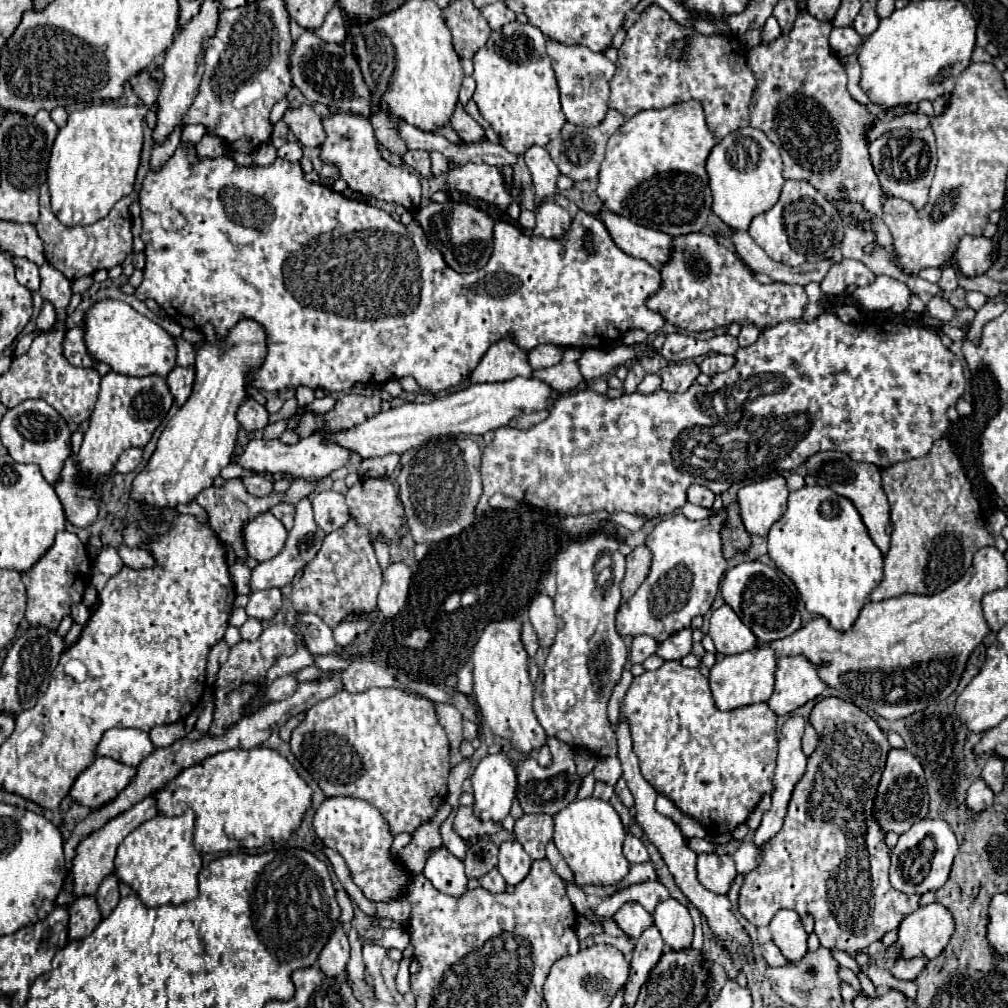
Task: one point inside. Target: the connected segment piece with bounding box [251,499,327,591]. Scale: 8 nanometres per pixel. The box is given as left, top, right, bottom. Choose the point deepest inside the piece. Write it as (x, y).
(305, 538)

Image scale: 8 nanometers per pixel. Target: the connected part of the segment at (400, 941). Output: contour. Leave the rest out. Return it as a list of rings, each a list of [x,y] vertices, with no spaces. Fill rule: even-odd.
[[[386,929],[386,934],[380,940],[365,940],[362,945],[365,944],[376,944],[382,946],[386,949],[399,949],[401,951],[405,950],[410,943],[410,938],[404,929]]]

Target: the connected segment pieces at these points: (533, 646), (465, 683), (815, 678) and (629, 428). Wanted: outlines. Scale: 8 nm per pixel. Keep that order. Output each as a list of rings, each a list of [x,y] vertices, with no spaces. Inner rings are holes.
[[[523,621],[523,635],[521,637],[523,637],[523,645],[525,645],[529,657],[533,657],[539,649],[539,637],[535,635],[535,629],[531,627],[529,621]]]
[[[463,665],[461,673],[457,673],[457,689],[465,695],[471,695],[473,691],[473,675],[471,675],[471,667]]]
[[[805,655],[781,657],[775,673],[775,691],[767,705],[775,715],[785,717],[819,697],[825,689],[827,683],[819,677],[819,667]]]
[[[823,313],[819,319],[811,323],[779,323],[775,327],[765,329],[759,339],[743,349],[737,349],[735,353],[735,367],[731,367],[725,373],[713,375],[709,385],[691,385],[685,393],[667,393],[667,391],[655,391],[651,395],[643,393],[631,393],[631,395],[621,395],[617,399],[611,399],[607,395],[595,393],[591,389],[579,391],[577,395],[561,397],[553,403],[551,415],[535,425],[533,429],[519,431],[511,427],[501,427],[495,431],[495,439],[483,449],[481,457],[481,479],[483,479],[483,493],[479,497],[475,515],[483,515],[487,501],[493,493],[503,493],[507,497],[513,497],[515,501],[529,503],[537,509],[545,509],[551,513],[559,515],[585,515],[585,513],[595,513],[595,511],[627,511],[627,513],[637,513],[643,515],[643,519],[653,521],[657,517],[669,517],[673,515],[679,507],[687,503],[687,489],[693,483],[709,487],[715,495],[725,493],[731,483],[747,483],[747,477],[751,481],[763,477],[763,473],[777,469],[777,471],[795,471],[799,465],[803,465],[811,455],[829,451],[829,441],[833,451],[843,451],[855,461],[865,461],[873,463],[877,467],[889,467],[899,461],[909,461],[915,457],[923,457],[931,447],[933,441],[941,439],[947,429],[949,429],[949,417],[947,409],[955,407],[957,401],[965,393],[965,375],[963,375],[963,365],[961,359],[947,347],[943,347],[937,331],[933,327],[923,327],[923,325],[883,325],[873,327],[851,327],[843,323],[841,319],[833,317],[833,313]]]

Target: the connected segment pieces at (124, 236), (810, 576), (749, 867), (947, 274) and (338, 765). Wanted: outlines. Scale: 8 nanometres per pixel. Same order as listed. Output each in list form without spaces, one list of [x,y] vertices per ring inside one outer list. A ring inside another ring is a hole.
[[[41,187],[41,217],[35,225],[39,237],[45,243],[45,257],[47,261],[61,271],[69,281],[93,275],[99,269],[111,269],[113,265],[121,265],[123,259],[131,253],[133,247],[133,235],[131,235],[131,215],[129,215],[129,205],[131,197],[123,197],[115,207],[109,211],[109,215],[93,225],[81,225],[81,227],[65,227],[55,213],[51,211],[49,203],[49,187]]]
[[[813,485],[789,495],[785,515],[771,527],[769,557],[795,583],[807,611],[825,617],[833,629],[847,631],[869,593],[883,579],[883,557],[873,545],[859,511],[829,487]]]
[[[753,841],[743,843],[735,853],[733,853],[733,861],[737,865],[737,873],[739,875],[747,875],[751,873],[755,867],[759,867],[759,855],[761,855],[761,847],[755,847]]]
[[[949,265],[949,267],[945,267],[943,269],[943,277],[941,277],[941,281],[937,283],[943,291],[953,291],[953,289],[957,289],[957,273],[955,273],[955,269]]]
[[[369,689],[363,693],[339,691],[319,701],[307,711],[307,717],[291,735],[291,751],[301,765],[311,771],[327,797],[365,799],[375,805],[387,819],[391,833],[415,833],[423,823],[431,821],[435,811],[447,799],[449,741],[437,721],[433,703],[425,697],[413,697],[399,689]]]

